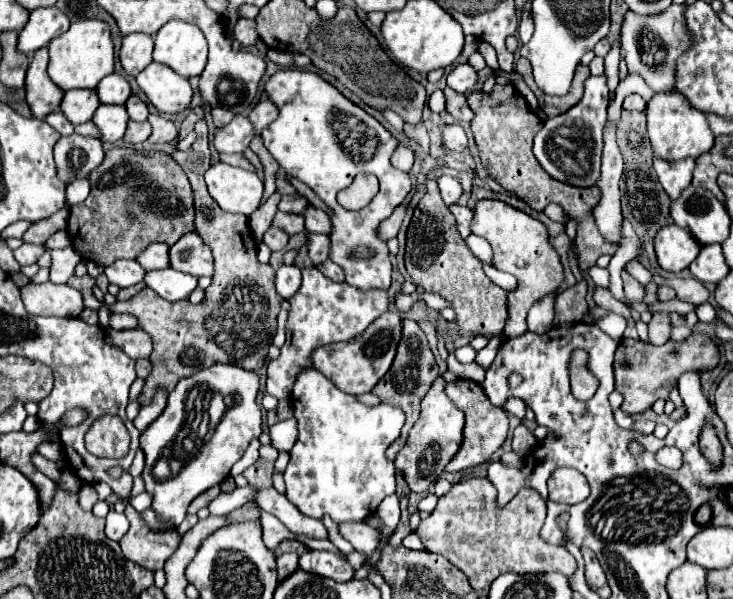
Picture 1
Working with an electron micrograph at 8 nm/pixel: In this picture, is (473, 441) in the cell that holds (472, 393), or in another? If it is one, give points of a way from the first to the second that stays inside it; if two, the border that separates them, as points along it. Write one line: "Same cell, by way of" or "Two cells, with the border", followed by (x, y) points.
Same cell, by way of (472, 417)

